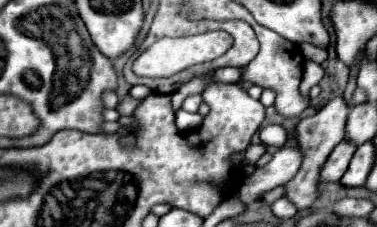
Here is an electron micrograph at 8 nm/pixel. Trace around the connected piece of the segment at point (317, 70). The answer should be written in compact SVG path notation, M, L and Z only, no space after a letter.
M306 61L306 65L304 65L304 77L302 77L302 83L300 83L300 95L308 97L310 89L314 85L318 85L318 81L322 79L322 75L324 75L324 71L322 71L322 67L318 63Z

